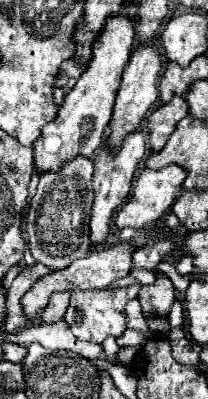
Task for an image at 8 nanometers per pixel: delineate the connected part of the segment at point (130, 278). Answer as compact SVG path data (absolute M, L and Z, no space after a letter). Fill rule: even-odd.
M132 270L124 280L118 280L118 282L112 282L110 286L126 286L126 284L132 284L132 282L138 282L138 284L152 284L156 280L156 270Z

